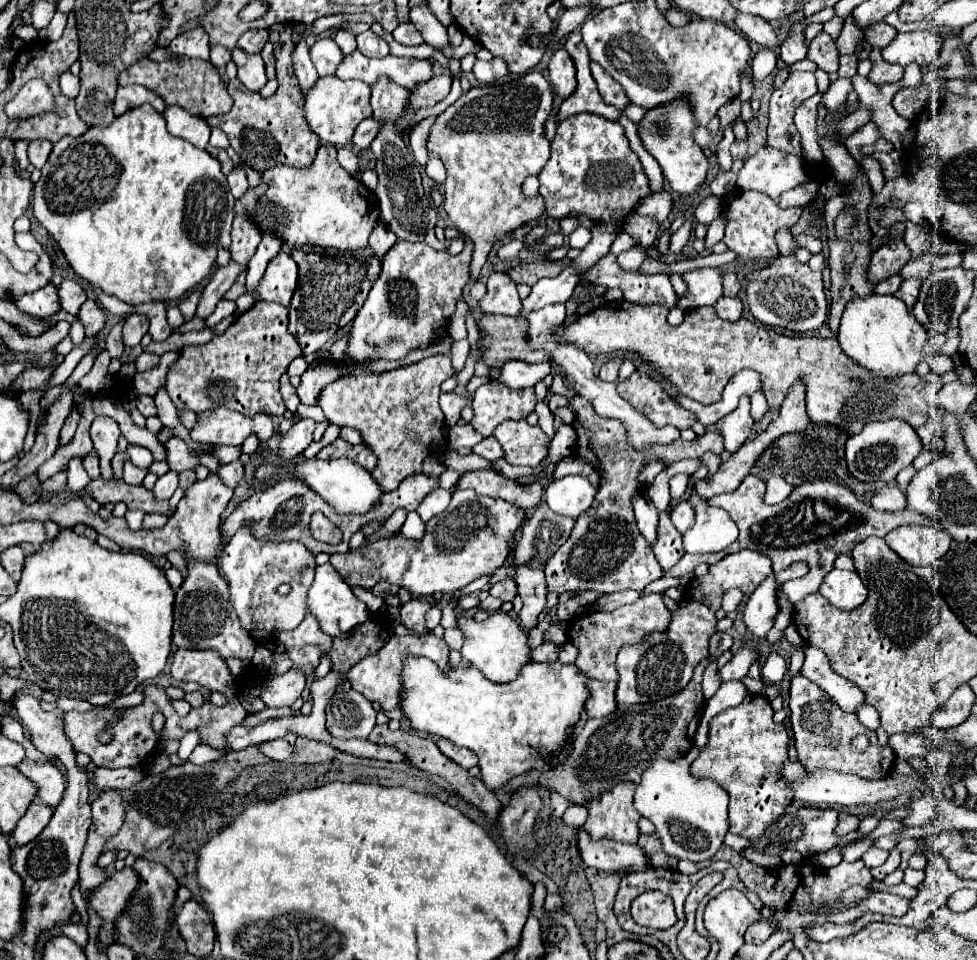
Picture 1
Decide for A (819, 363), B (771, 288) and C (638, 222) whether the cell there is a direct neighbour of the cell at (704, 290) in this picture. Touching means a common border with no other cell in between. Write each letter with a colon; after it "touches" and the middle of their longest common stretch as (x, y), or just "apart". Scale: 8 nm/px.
A: touches (699, 307)
B: apart
C: apart

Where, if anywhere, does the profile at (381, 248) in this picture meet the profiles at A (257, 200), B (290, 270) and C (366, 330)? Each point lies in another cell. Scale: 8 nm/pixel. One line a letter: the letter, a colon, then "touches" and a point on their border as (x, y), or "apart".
A: touches (372, 232)
B: apart
C: touches (388, 249)

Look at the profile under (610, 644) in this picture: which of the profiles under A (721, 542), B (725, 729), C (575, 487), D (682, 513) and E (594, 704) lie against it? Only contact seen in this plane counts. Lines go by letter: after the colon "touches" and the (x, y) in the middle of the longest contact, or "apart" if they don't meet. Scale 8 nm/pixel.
A: apart
B: apart
C: apart
D: apart
E: touches (602, 680)

